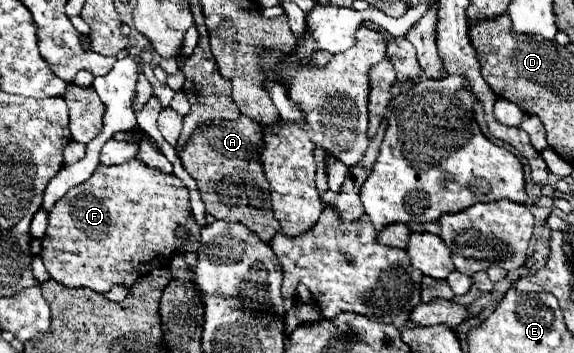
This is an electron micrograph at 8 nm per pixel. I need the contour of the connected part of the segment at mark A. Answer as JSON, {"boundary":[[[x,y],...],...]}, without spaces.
{"boundary":[[[240,116],[238,120],[232,120],[232,122],[212,120],[194,130],[188,144],[180,152],[180,160],[182,160],[182,166],[186,168],[186,172],[196,180],[208,214],[212,214],[216,220],[226,220],[226,222],[240,220],[256,236],[260,236],[260,240],[270,242],[272,236],[276,236],[276,232],[278,232],[278,220],[272,214],[268,180],[264,176],[264,170],[260,168],[260,144],[264,144],[264,136],[260,136],[260,124],[256,124],[248,116]]]}

